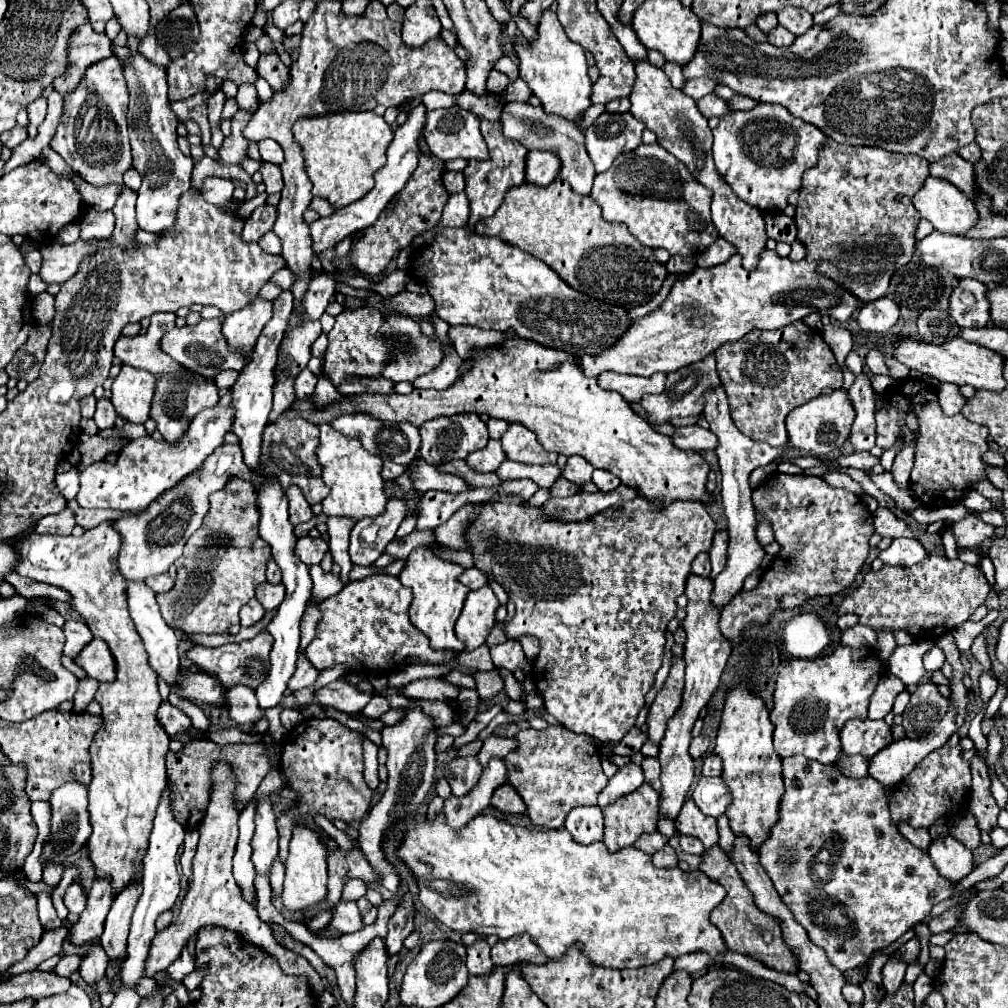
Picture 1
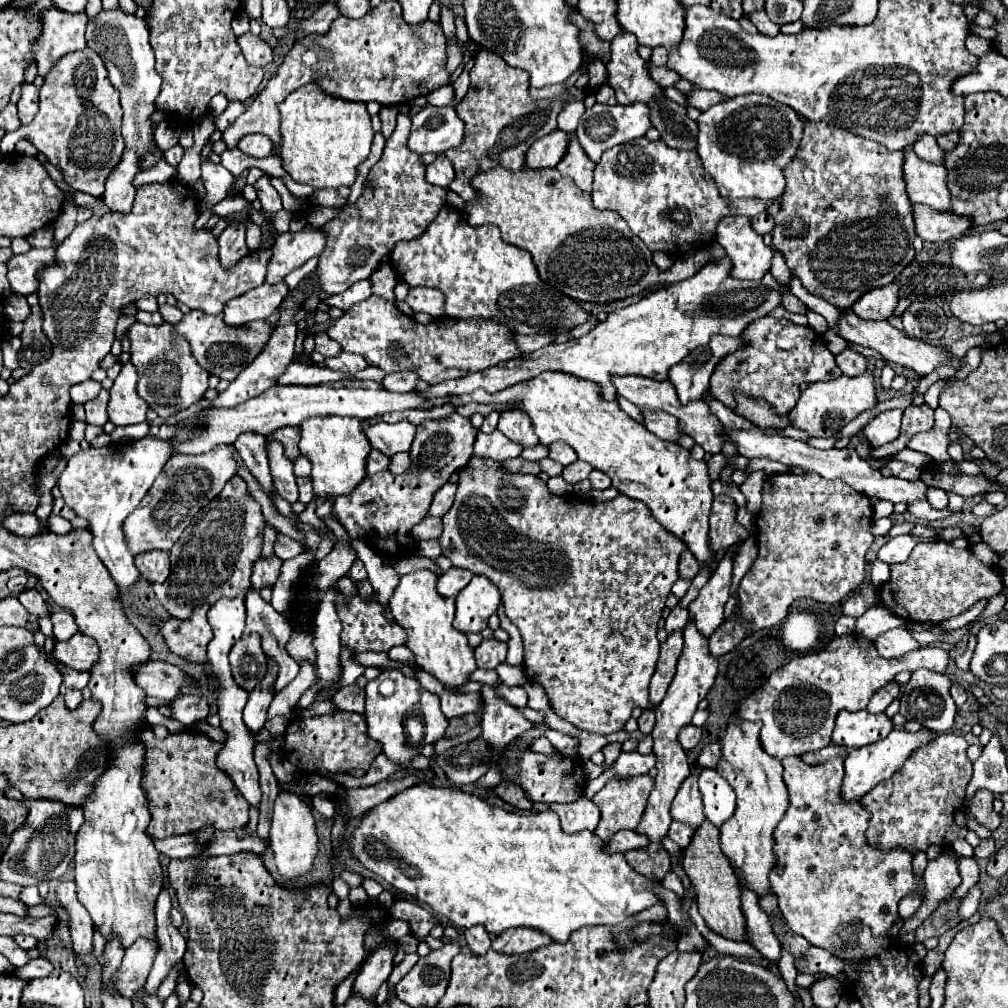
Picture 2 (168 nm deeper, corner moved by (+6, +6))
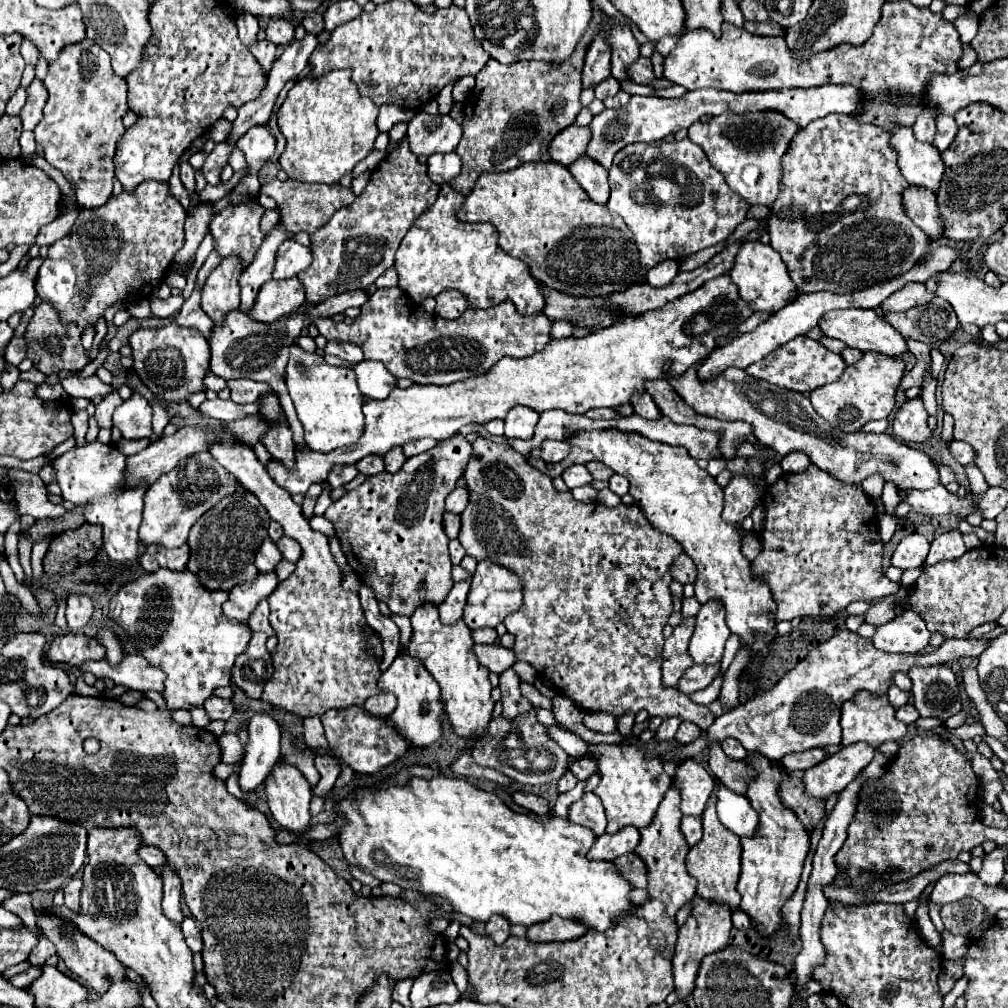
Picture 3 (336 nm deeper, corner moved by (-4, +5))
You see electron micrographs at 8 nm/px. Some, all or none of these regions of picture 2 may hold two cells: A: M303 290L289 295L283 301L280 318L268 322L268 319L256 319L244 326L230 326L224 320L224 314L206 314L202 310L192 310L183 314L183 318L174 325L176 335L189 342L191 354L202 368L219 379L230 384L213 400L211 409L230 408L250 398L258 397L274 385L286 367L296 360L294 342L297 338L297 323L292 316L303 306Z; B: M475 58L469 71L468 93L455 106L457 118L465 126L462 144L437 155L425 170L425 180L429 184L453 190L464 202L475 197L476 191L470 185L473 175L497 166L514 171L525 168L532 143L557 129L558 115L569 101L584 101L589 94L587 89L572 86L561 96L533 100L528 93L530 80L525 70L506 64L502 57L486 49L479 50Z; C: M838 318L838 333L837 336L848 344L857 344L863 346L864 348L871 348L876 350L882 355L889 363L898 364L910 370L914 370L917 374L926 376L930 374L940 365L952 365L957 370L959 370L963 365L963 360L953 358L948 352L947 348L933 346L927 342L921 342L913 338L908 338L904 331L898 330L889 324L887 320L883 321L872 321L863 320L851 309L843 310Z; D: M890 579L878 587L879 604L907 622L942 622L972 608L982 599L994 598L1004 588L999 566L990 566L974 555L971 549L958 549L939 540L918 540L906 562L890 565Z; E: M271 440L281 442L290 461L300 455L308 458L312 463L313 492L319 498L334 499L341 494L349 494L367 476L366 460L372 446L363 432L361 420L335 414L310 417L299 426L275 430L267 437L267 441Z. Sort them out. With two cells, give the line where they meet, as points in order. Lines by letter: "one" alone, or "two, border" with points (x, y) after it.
A: two, border (277, 321), (268, 343), (230, 382)
B: two, border (445, 154), (454, 170), (454, 176), (447, 185), (448, 188)
C: one
D: one
E: two, border (299, 426), (300, 436), (297, 447), (301, 454)

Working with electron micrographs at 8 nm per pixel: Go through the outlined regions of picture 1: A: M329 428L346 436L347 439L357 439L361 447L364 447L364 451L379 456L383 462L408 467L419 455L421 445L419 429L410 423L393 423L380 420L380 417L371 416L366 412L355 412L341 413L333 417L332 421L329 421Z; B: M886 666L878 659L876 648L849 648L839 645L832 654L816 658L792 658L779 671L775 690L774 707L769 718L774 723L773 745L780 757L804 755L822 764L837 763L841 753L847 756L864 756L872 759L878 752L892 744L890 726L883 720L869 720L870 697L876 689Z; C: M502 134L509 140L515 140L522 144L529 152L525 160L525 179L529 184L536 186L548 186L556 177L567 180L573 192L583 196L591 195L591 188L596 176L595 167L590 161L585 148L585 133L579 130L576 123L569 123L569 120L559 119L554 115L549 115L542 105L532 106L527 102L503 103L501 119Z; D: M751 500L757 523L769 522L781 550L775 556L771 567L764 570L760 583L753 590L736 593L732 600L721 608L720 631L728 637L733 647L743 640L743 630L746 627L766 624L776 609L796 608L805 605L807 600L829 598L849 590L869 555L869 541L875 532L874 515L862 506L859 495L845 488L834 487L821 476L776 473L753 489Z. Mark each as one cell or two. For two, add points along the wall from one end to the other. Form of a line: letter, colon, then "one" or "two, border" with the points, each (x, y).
A: one
B: two, border (866, 719), (850, 719), (840, 729), (839, 739), (842, 752)
C: two, border (529, 151), (532, 149), (551, 151), (560, 163), (559, 176)
D: one

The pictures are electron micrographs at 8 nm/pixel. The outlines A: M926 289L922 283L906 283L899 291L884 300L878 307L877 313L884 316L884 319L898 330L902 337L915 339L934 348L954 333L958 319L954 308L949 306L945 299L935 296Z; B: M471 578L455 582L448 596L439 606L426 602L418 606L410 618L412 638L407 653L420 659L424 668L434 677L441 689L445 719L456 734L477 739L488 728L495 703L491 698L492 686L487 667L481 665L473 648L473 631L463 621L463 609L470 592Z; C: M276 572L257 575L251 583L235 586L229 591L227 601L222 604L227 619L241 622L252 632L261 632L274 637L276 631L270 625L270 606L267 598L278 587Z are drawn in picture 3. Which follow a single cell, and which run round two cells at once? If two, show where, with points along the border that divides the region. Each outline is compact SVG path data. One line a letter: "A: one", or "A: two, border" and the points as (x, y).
A: two, border (935, 296), (924, 304), (913, 306), (903, 312), (892, 312), (883, 315)
B: two, border (438, 606), (439, 619), (442, 622), (450, 623), (460, 617), (462, 618)
C: two, border (266, 599), (264, 598), (253, 609), (248, 616), (247, 625)

